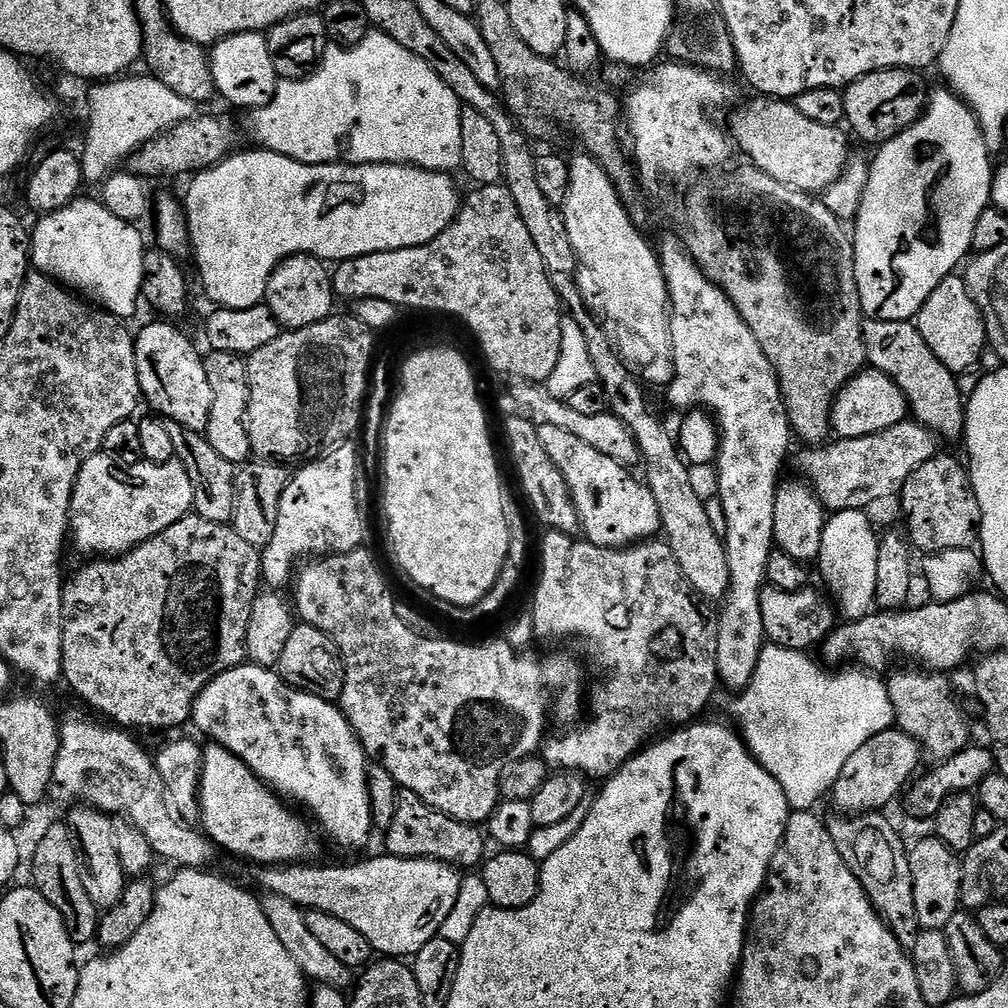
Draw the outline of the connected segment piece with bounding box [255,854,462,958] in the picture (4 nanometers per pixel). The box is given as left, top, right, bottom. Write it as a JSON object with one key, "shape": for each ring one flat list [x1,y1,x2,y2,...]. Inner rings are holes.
{"shape":[[381,854,373,860,364,860,361,864,344,864,341,868,323,868,320,862,293,862,275,866,260,866,255,869,256,880,264,887,267,894,278,894,278,898,286,898,299,908,310,912,334,914,334,918,342,918,342,922,354,926,366,942,370,942,373,953,384,958,415,957,426,942,440,935,442,922,454,910,454,902,458,902,461,873,450,864,437,860,415,860]]}

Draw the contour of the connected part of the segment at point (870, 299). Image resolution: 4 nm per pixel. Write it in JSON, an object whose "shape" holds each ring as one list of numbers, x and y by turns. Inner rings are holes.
{"shape":[[933,91,924,113,893,140,879,145,875,149,876,157,870,160,866,190,854,217,856,285,860,311,869,320,911,321,915,318,926,298,957,271,960,263,960,267,965,263,972,252,974,226,978,226,978,218,990,207,994,163,982,138,980,124,955,92,943,91]]}

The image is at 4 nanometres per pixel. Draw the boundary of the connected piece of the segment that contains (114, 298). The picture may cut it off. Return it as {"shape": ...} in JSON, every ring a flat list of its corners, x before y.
{"shape":[[77,198,58,210,41,215,30,232,30,264,35,271,52,277,57,284,79,294,85,301,99,306,121,322,136,312,136,303,142,300,144,287,144,254,146,245,136,224,127,224,122,218,114,218,110,210,96,198]]}

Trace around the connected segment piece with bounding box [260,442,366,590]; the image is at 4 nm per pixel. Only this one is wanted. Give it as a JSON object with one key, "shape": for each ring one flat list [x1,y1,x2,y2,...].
{"shape":[[345,442,331,452,305,463,291,473,286,490,278,506,278,518,270,542,262,549,260,574,269,589,283,589,283,584,293,579,296,560,334,556,337,552,352,552,365,543,366,520,356,520,356,504,352,504,352,460,358,455,355,443]]}

